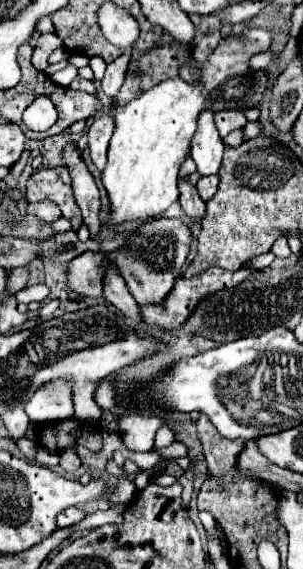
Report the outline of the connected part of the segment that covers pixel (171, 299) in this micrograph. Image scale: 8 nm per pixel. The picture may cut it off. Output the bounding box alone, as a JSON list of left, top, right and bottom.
[140,267,254,329]

